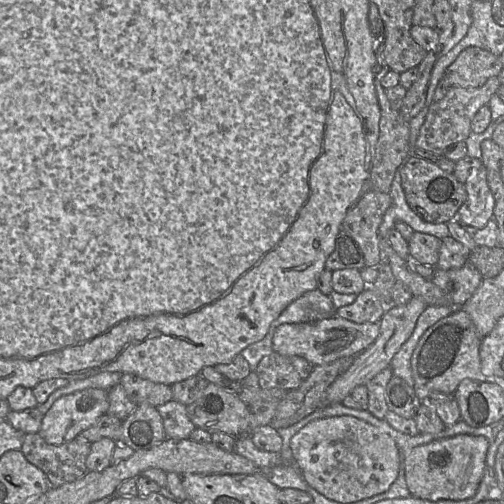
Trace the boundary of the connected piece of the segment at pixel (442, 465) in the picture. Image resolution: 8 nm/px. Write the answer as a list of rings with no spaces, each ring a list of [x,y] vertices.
[[[459,434],[415,447],[405,459],[405,479],[411,496],[437,501],[473,497],[483,478],[489,442],[484,436]]]

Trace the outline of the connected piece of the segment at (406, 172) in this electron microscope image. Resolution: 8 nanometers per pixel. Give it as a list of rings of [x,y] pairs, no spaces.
[[[411,155],[400,166],[401,184],[410,208],[424,221],[448,223],[457,219],[457,212],[467,199],[464,184],[427,159]]]

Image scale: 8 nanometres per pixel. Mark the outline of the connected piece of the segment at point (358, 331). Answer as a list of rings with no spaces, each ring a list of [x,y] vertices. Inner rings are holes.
[[[338,316],[315,322],[284,323],[273,336],[273,351],[284,356],[301,356],[314,366],[323,365],[343,357],[355,357],[374,343],[380,333],[380,324],[355,323]]]

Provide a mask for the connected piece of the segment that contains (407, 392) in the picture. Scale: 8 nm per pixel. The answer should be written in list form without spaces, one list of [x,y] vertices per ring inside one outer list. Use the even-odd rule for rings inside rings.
[[[393,375],[386,387],[388,409],[405,418],[415,418],[422,400],[415,389],[402,378]]]

